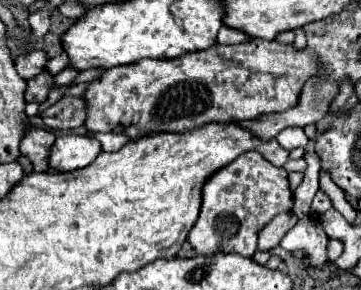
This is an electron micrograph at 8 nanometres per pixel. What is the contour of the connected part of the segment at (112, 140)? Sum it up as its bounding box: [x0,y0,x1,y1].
[89,132,130,152]

